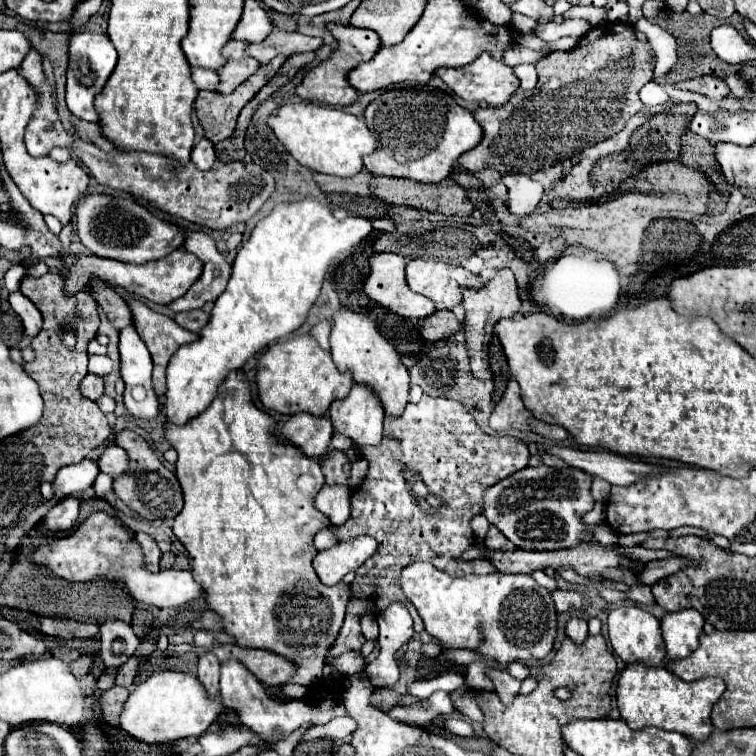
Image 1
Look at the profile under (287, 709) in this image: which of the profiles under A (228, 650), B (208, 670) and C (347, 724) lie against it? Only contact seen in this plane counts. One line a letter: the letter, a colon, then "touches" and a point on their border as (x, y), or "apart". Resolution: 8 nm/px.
A: touches (246, 669)
B: touches (219, 679)
C: touches (330, 720)

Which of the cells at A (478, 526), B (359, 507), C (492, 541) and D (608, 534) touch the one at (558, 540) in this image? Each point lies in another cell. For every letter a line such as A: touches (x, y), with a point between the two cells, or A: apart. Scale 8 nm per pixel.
A: touches (486, 518)
B: touches (495, 483)
C: touches (504, 535)
D: touches (595, 537)

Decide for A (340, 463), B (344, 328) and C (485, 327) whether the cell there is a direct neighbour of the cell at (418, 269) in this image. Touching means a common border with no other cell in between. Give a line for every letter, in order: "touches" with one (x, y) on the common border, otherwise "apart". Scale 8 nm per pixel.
A: apart
B: apart
C: touches (471, 288)

